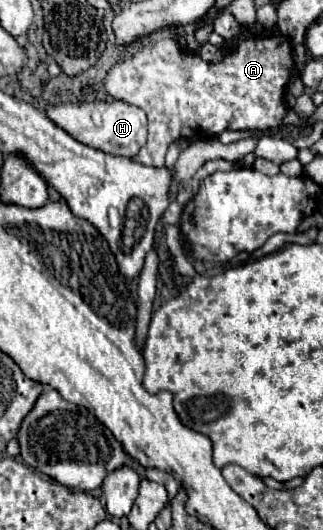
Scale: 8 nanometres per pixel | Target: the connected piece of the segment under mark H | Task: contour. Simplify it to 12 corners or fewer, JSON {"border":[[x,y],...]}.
{"border":[[127,102],[49,104],[47,118],[81,144],[135,156],[145,112]]}

